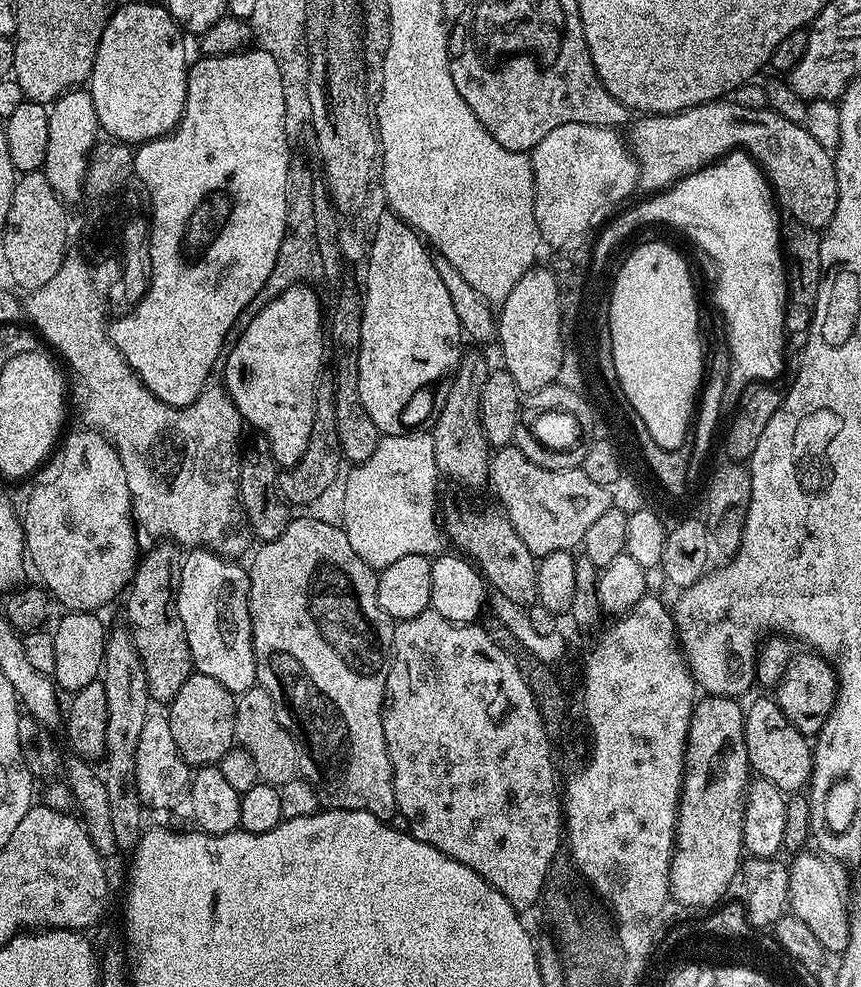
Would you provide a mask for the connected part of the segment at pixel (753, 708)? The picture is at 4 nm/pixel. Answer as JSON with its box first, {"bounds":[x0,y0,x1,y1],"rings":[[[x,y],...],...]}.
{"bounds":[744,699,813,794],"rings":[[[775,699],[756,700],[747,705],[744,714],[744,733],[746,734],[746,754],[748,767],[759,779],[774,782],[785,794],[799,793],[807,789],[812,778],[813,745],[809,737],[803,736],[798,729],[782,714]]]}

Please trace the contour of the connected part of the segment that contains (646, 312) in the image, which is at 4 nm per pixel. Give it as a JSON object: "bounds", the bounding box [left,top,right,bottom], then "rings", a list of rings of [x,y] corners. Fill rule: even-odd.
{"bounds":[608,240,705,450],"rings":[[[648,240],[645,244],[640,244],[636,249],[629,251],[630,259],[628,264],[624,264],[620,272],[620,284],[614,286],[614,299],[608,303],[609,334],[612,339],[614,369],[617,371],[618,382],[628,399],[630,406],[637,412],[638,418],[642,420],[650,432],[651,438],[658,446],[666,450],[676,450],[686,444],[690,436],[690,421],[694,416],[694,405],[698,400],[698,393],[702,387],[702,373],[705,371],[704,345],[702,343],[702,333],[700,322],[702,311],[696,305],[696,288],[692,285],[692,272],[688,269],[688,264],[684,261],[684,256],[676,248],[671,248],[668,244],[663,244],[660,240]]]}

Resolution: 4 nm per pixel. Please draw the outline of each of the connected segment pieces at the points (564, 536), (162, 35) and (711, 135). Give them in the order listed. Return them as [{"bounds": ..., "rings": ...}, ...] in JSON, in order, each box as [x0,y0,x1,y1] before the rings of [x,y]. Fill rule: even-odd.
[{"bounds":[490,446,613,558],"rings":[[[500,446],[490,456],[490,488],[496,491],[495,499],[499,507],[510,518],[510,526],[518,532],[518,538],[526,542],[526,550],[530,550],[537,558],[549,556],[552,552],[567,552],[575,549],[583,541],[586,530],[606,510],[613,507],[613,496],[598,482],[586,478],[583,467],[567,468],[566,470],[550,470],[530,462],[526,454],[515,446]]]},{"bounds":[86,3,190,146],"rings":[[[163,3],[123,4],[113,11],[106,30],[102,30],[102,42],[98,42],[98,54],[94,58],[92,74],[86,81],[86,90],[94,102],[101,129],[111,139],[139,146],[145,140],[153,140],[176,129],[188,93],[190,59],[184,53],[185,33]]]},{"bounds":[630,98,838,230],"rings":[[[721,98],[719,100],[711,100],[705,104],[699,104],[693,108],[687,108],[681,112],[665,112],[663,114],[644,114],[639,117],[640,120],[636,125],[633,123],[632,128],[632,140],[630,136],[630,152],[631,155],[636,158],[636,165],[640,171],[640,183],[641,189],[645,188],[645,193],[655,194],[657,192],[663,192],[665,188],[671,188],[673,184],[677,184],[684,176],[689,176],[698,171],[699,168],[706,168],[709,164],[721,159],[725,154],[733,150],[743,150],[760,165],[765,176],[770,181],[770,187],[774,193],[775,199],[778,201],[779,207],[788,211],[787,215],[793,220],[802,222],[806,226],[817,230],[823,230],[828,227],[830,218],[834,218],[834,206],[838,200],[838,182],[836,181],[836,161],[833,153],[829,149],[822,147],[812,135],[805,130],[804,125],[795,124],[790,122],[790,118],[782,118],[782,114],[773,112],[771,108],[763,108],[762,110],[750,110],[750,106],[738,106],[731,98]]]}]

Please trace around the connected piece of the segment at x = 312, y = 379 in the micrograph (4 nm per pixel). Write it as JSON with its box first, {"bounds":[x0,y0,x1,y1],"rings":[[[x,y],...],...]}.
{"bounds":[222,283,326,470],"rings":[[[307,283],[291,284],[286,290],[282,290],[282,294],[278,294],[270,303],[263,307],[257,307],[256,314],[246,326],[245,332],[241,334],[233,346],[233,350],[229,354],[229,358],[225,363],[222,373],[223,387],[226,389],[229,398],[234,402],[234,406],[240,411],[240,416],[244,420],[245,425],[257,428],[262,435],[268,439],[268,448],[271,459],[275,461],[281,469],[287,470],[293,468],[302,458],[302,454],[306,454],[306,445],[310,442],[310,426],[314,426],[314,410],[316,409],[316,386],[322,375],[320,367],[326,364],[326,324],[321,318],[320,321],[320,300],[316,297],[316,292],[312,288],[307,288]]]}

